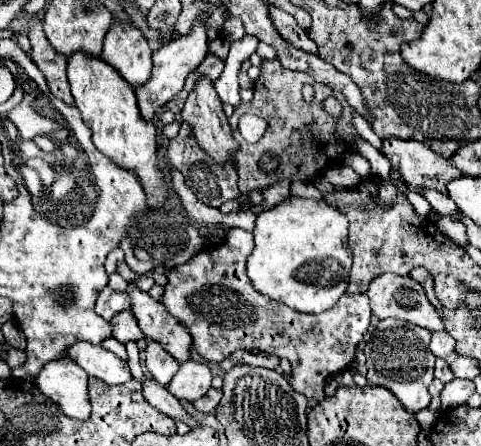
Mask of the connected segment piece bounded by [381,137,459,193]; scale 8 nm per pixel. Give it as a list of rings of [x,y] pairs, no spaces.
[[[389,137],[383,139],[381,151],[391,161],[391,169],[399,171],[405,183],[447,193],[447,181],[459,177],[459,171],[455,171],[455,167],[451,167],[447,159],[435,155],[435,151],[419,141]]]

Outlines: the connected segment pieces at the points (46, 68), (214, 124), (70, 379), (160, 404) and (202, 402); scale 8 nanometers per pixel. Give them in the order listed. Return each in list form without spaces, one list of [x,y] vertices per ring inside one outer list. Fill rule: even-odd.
[[[41,17],[33,19],[33,25],[29,29],[29,41],[31,41],[31,61],[41,69],[51,93],[55,97],[63,99],[67,105],[73,105],[73,95],[69,91],[69,81],[65,75],[67,59],[63,55],[59,55],[47,41],[47,37],[43,33]]]
[[[201,75],[197,81],[195,81],[195,89],[189,93],[187,101],[185,101],[185,107],[181,111],[181,119],[187,121],[193,131],[195,131],[195,137],[199,141],[199,145],[209,153],[213,155],[217,161],[233,161],[231,153],[237,149],[237,143],[235,139],[231,137],[231,129],[229,129],[229,123],[227,123],[227,117],[221,109],[221,101],[217,97],[217,91],[213,87],[213,79],[207,77],[207,75]]]
[[[69,357],[49,361],[37,375],[37,387],[53,399],[61,411],[73,419],[89,419],[91,405],[87,395],[87,373]]]
[[[149,381],[147,385],[143,385],[143,395],[147,397],[147,401],[149,401],[153,407],[157,407],[157,409],[159,409],[161,413],[165,413],[167,417],[179,419],[179,421],[187,423],[191,429],[195,429],[195,427],[201,425],[195,417],[191,417],[191,415],[183,409],[181,401],[175,399],[163,385],[159,385],[159,383],[155,383],[155,381]]]
[[[209,389],[207,391],[207,395],[203,395],[199,401],[195,401],[193,405],[195,405],[195,409],[197,411],[203,411],[203,413],[213,413],[215,411],[215,407],[219,405],[219,401],[221,401],[221,395],[223,395],[223,391],[221,389]]]

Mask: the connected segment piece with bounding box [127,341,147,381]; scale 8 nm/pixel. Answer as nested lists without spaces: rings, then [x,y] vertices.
[[[135,341],[127,343],[127,354],[128,365],[133,378],[136,378],[138,381],[142,381],[142,379],[146,380],[146,375],[144,375],[139,363],[139,347],[137,347]]]

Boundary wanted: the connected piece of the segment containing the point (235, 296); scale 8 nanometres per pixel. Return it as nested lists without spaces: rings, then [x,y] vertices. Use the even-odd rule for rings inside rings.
[[[229,229],[223,243],[203,249],[191,261],[169,269],[167,273],[169,285],[165,287],[161,303],[179,323],[183,323],[191,331],[193,341],[195,341],[195,351],[205,361],[219,363],[231,353],[235,353],[237,349],[261,351],[261,353],[275,355],[275,357],[287,357],[293,365],[289,381],[291,387],[297,393],[305,395],[309,401],[319,403],[325,397],[325,391],[323,391],[325,379],[345,371],[353,363],[355,347],[363,339],[363,333],[367,331],[369,321],[371,321],[369,295],[367,293],[345,293],[329,311],[323,311],[319,315],[297,313],[283,303],[261,295],[253,287],[245,271],[245,263],[251,251],[253,251],[253,235],[243,229]]]

